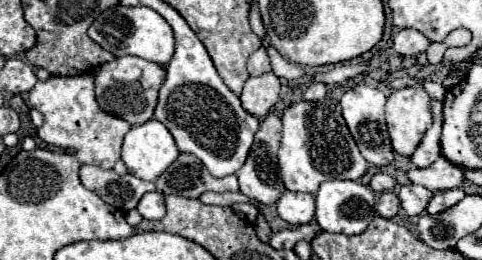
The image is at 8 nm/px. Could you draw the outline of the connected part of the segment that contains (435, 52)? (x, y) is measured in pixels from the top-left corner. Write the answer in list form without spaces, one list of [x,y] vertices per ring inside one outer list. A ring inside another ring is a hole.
[[[431,43],[427,49],[427,61],[431,65],[439,65],[443,61],[443,53],[445,53],[445,43]]]

